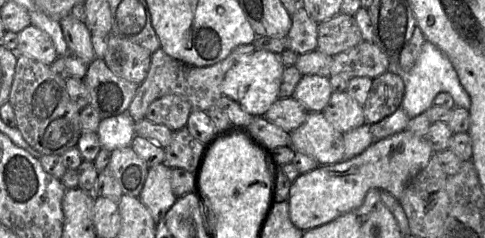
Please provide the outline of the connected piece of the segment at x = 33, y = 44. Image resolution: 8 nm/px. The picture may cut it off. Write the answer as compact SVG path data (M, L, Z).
M28 25L17 33L17 55L29 56L45 65L51 65L58 57L51 38L34 25Z

